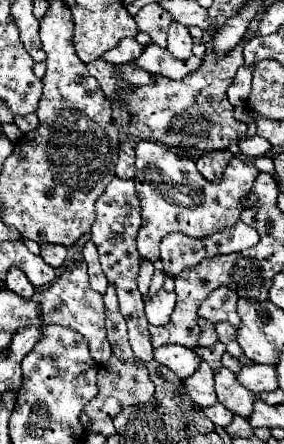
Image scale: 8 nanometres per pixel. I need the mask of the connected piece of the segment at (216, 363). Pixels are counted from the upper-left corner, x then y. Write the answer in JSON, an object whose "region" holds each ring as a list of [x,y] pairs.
{"region":[[[215,342],[211,348],[201,348],[201,346],[195,346],[193,348],[197,352],[197,356],[201,360],[205,360],[213,370],[219,370],[221,368],[221,356],[225,354],[225,348],[221,342]]]}

